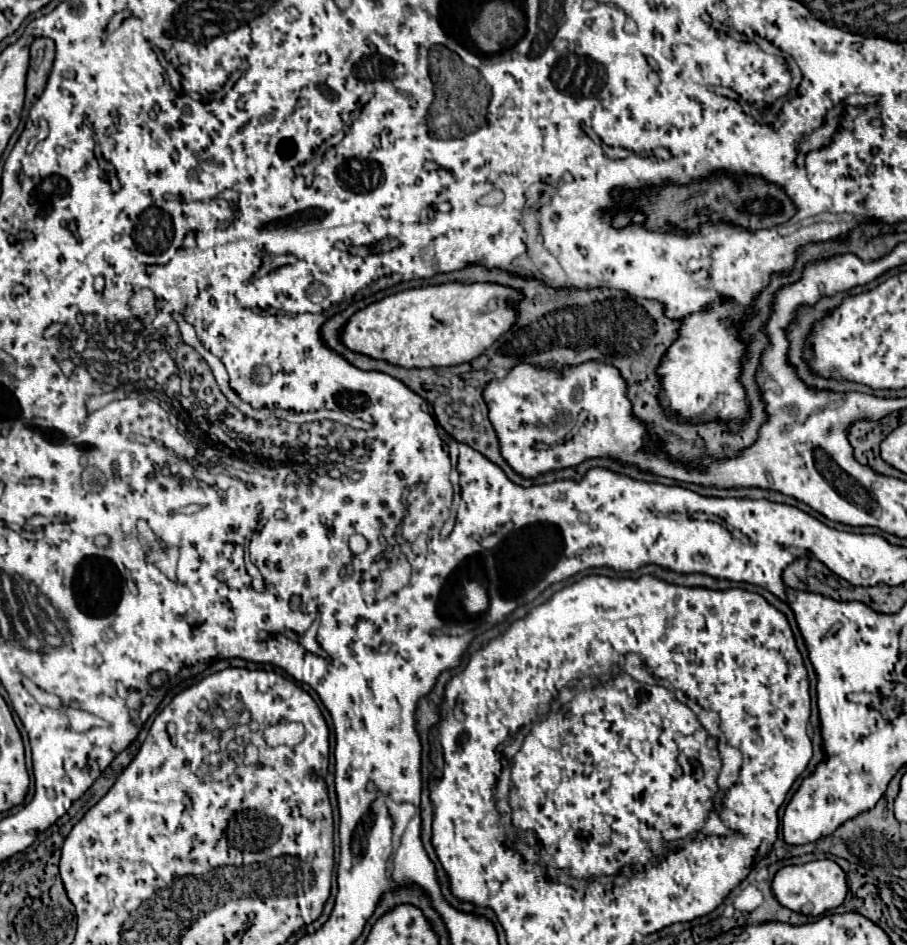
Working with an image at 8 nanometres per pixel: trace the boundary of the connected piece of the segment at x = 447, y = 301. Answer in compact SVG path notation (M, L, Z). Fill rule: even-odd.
M442 284L442 286L402 290L354 312L348 318L348 322L340 328L338 336L340 342L352 352L364 354L374 360L384 360L394 366L402 368L458 366L478 358L514 324L516 314L510 308L510 302L516 298L518 298L516 292L496 284Z

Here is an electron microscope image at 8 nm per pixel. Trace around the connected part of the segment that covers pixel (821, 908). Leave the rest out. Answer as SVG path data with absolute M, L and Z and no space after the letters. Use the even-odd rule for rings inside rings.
M814 860L814 862L806 862L798 866L784 866L776 872L772 880L772 894L776 896L776 900L784 908L806 914L806 916L820 916L826 910L840 906L844 902L846 892L848 892L846 874L832 860Z

